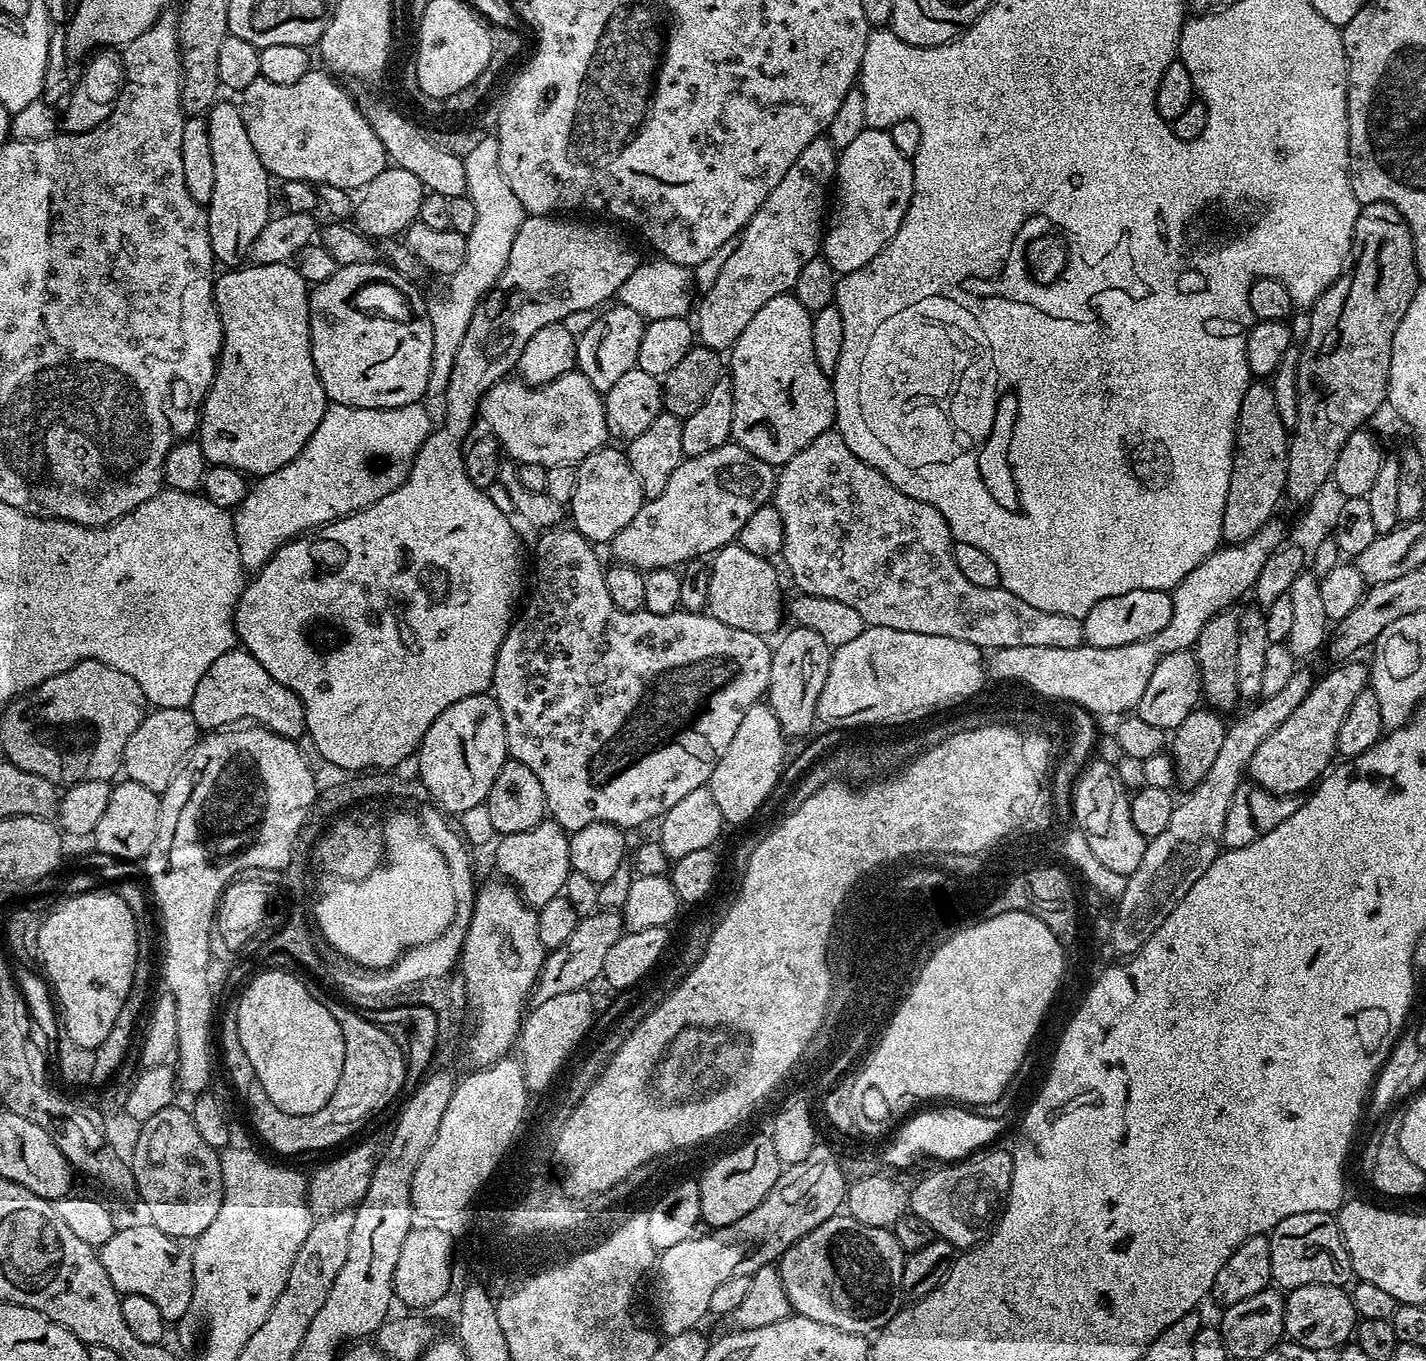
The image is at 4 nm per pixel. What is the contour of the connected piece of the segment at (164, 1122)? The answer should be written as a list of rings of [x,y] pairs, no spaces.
[[[173,1106],[166,1110],[158,1110],[154,1118],[143,1121],[139,1125],[140,1133],[136,1136],[136,1149],[130,1155],[132,1173],[136,1179],[136,1192],[148,1211],[147,1219],[162,1234],[170,1234],[181,1242],[191,1241],[200,1236],[210,1222],[218,1215],[224,1197],[224,1183],[222,1182],[222,1166],[220,1152],[207,1145],[194,1124],[194,1118],[187,1107]]]

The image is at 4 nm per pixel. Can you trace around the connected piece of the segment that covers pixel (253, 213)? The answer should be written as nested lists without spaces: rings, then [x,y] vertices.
[[[217,102],[208,109],[206,119],[210,158],[214,162],[214,194],[206,206],[210,246],[217,265],[240,266],[251,253],[254,238],[262,234],[262,226],[270,219],[274,188],[268,185],[270,177],[266,166],[262,166],[262,158],[254,151],[250,134],[246,134],[239,103]]]

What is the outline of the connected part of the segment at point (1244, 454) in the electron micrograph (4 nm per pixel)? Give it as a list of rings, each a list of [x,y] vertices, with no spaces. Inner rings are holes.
[[[1264,382],[1249,383],[1242,398],[1242,406],[1236,423],[1236,450],[1230,470],[1230,490],[1226,490],[1226,510],[1222,514],[1222,537],[1228,544],[1246,542],[1266,523],[1273,519],[1276,503],[1284,496],[1288,477],[1288,441],[1290,429],[1278,418],[1278,405],[1274,402],[1271,387]]]

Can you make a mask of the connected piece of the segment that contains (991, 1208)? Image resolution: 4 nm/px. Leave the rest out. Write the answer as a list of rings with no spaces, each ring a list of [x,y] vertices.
[[[989,1146],[962,1160],[945,1163],[937,1172],[932,1172],[929,1176],[922,1177],[916,1185],[911,1185],[910,1211],[922,1218],[922,1222],[926,1222],[926,1226],[930,1226],[939,1239],[950,1242],[958,1250],[967,1250],[983,1244],[995,1228],[1000,1213],[1008,1202],[1012,1181],[1012,1153],[1008,1150],[1003,1152],[996,1147]]]

